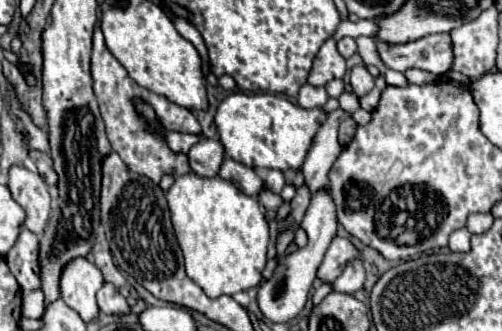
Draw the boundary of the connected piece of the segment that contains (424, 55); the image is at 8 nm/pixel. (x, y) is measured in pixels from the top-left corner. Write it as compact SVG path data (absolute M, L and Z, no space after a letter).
M430 34L422 40L400 44L390 48L376 40L382 60L388 60L388 68L404 72L406 68L422 68L436 76L446 74L454 62L454 46L450 34Z

